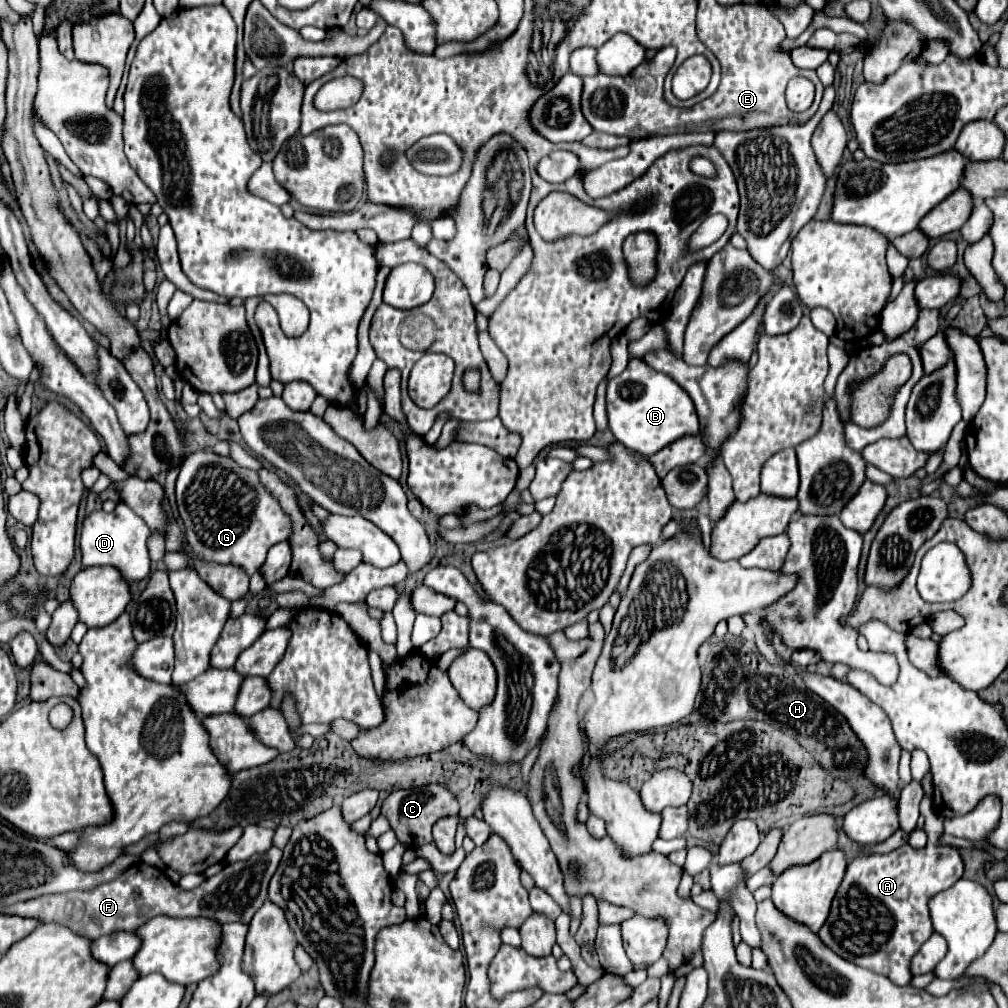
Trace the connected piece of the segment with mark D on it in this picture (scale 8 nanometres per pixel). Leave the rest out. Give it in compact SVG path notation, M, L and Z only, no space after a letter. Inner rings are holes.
M117 505L113 513L105 511L93 511L85 523L81 533L81 551L83 551L83 567L93 565L113 565L121 571L123 579L133 585L149 577L151 571L151 559L147 549L147 539L151 535L151 529L145 525L141 517L137 517L127 505Z

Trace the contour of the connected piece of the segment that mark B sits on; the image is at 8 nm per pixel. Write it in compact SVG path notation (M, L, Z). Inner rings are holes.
M631 359L627 369L607 383L607 417L615 439L643 455L653 455L675 439L699 431L691 397L669 375L649 369L641 359Z

